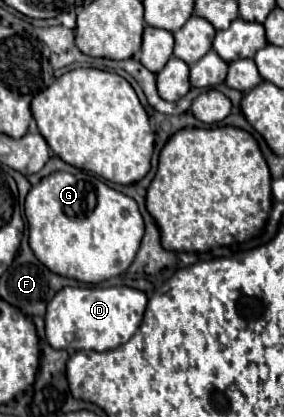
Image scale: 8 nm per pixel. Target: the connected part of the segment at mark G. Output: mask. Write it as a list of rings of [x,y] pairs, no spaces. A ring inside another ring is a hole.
[[[53,172],[25,198],[29,246],[55,274],[97,284],[123,274],[137,256],[143,238],[143,216],[137,202],[101,182],[91,172]]]

